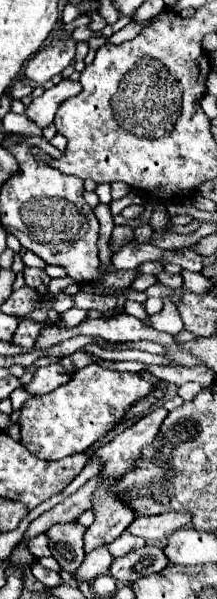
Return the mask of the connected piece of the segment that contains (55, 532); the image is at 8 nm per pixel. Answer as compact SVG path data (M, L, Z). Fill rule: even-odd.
M78 521L72 523L60 523L60 525L52 525L46 535L50 537L50 551L52 557L58 559L60 567L64 571L74 573L80 563L84 561L84 531L86 527L82 527Z

